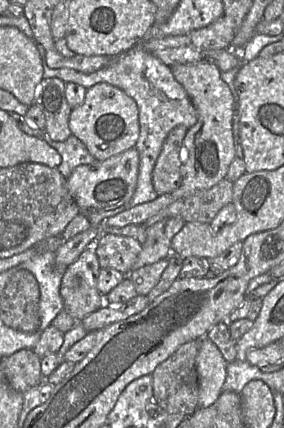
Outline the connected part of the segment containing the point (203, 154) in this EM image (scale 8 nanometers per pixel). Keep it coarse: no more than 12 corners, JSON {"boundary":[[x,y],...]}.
{"boundary":[[202,60],[171,66],[197,111],[176,190],[108,217],[142,224],[225,178],[236,155],[234,98]]}

